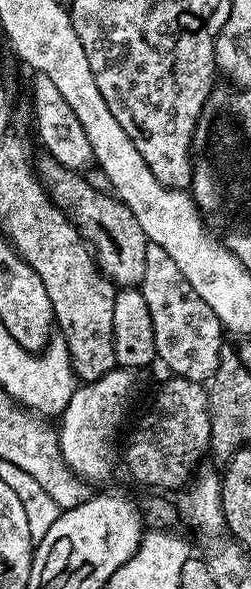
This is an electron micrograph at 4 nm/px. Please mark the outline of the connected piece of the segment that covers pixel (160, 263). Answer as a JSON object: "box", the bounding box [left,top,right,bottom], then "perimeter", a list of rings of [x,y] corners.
{"box":[141,243,225,382],"perimeter":[[[148,243],[145,250],[145,274],[141,290],[149,306],[149,318],[153,318],[156,357],[164,360],[176,376],[200,382],[210,381],[225,346],[224,326],[217,314],[213,314],[213,310],[209,310],[207,303],[197,295],[197,290],[185,282],[181,269],[174,264],[173,258],[169,258],[169,253],[156,244]]]}

